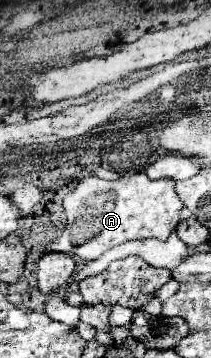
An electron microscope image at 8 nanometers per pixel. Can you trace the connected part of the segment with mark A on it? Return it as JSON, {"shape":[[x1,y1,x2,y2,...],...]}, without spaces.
{"shape":[[145,173,103,181,85,177,65,197,65,231,61,239,48,243,44,252,73,253,83,261,93,261,107,249,133,239,167,239,179,223,183,201,175,193,173,179,151,181]]}

